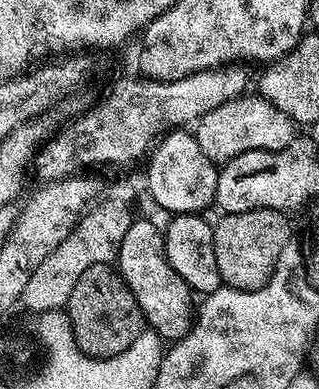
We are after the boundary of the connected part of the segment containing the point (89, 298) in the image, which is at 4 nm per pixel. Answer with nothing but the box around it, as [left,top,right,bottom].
[67,263,147,358]

